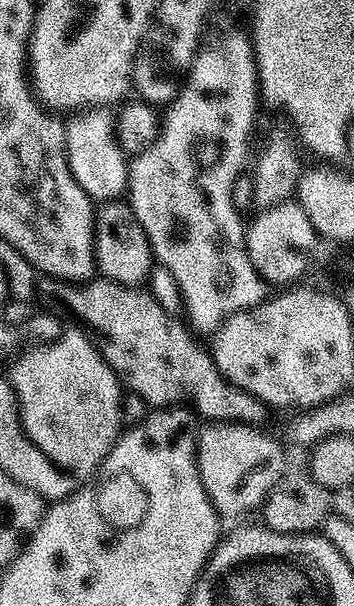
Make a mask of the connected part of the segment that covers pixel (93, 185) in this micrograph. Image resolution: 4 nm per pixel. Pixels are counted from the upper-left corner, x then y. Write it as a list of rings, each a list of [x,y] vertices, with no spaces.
[[[83,109],[71,114],[66,123],[66,156],[72,177],[95,201],[118,201],[128,191],[130,163],[116,141],[114,117],[110,109]]]

